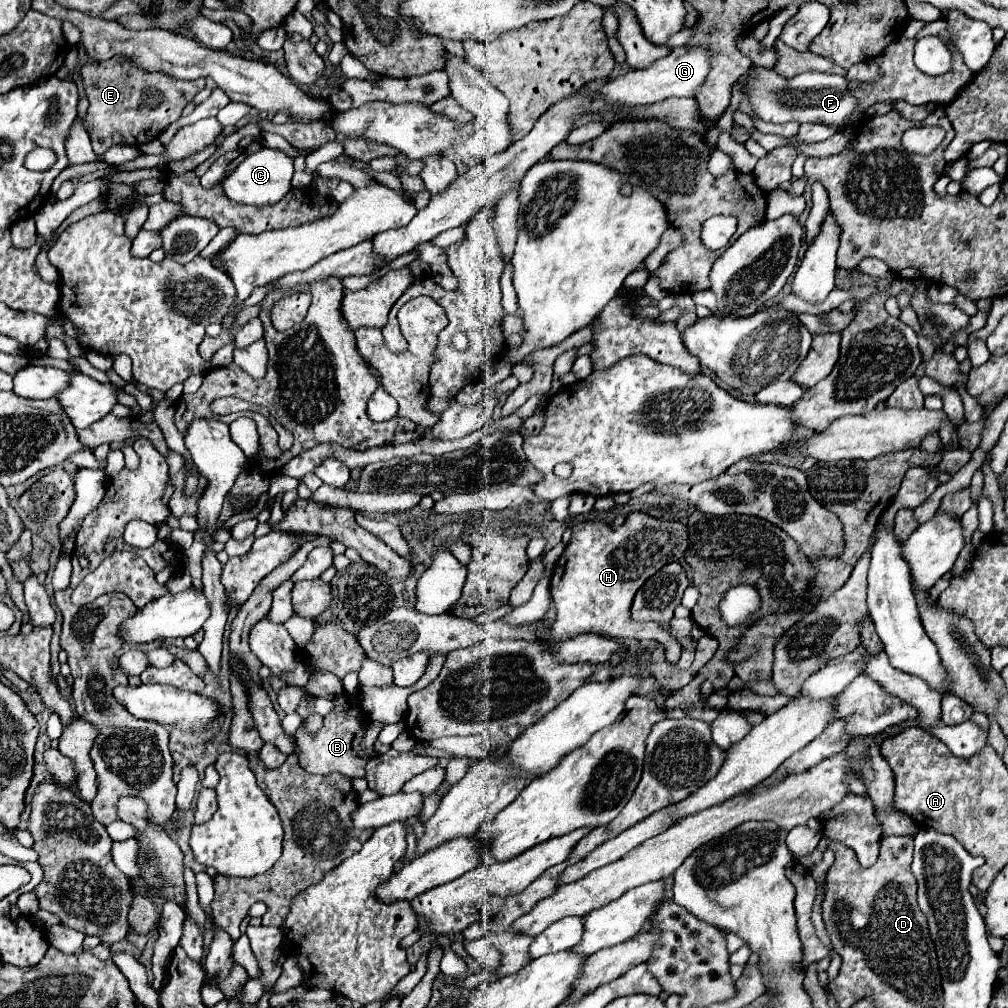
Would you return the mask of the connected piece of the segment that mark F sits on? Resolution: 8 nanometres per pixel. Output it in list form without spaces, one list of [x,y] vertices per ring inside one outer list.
[[[754,68],[748,74],[748,100],[758,114],[758,118],[766,122],[814,122],[814,124],[828,124],[836,128],[844,128],[848,122],[858,124],[860,120],[852,120],[858,102],[856,96],[848,88],[848,80],[838,74],[822,74],[822,72],[804,72],[792,80],[782,78],[774,70]]]

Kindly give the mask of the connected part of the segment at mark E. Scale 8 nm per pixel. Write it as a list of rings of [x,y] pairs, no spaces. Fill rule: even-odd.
[[[116,56],[106,62],[86,64],[82,70],[82,80],[86,96],[90,100],[88,116],[84,122],[92,126],[90,138],[96,154],[104,154],[116,144],[138,146],[156,138],[166,126],[176,122],[184,106],[206,86],[204,80],[176,80],[164,74],[150,74],[122,56]]]

